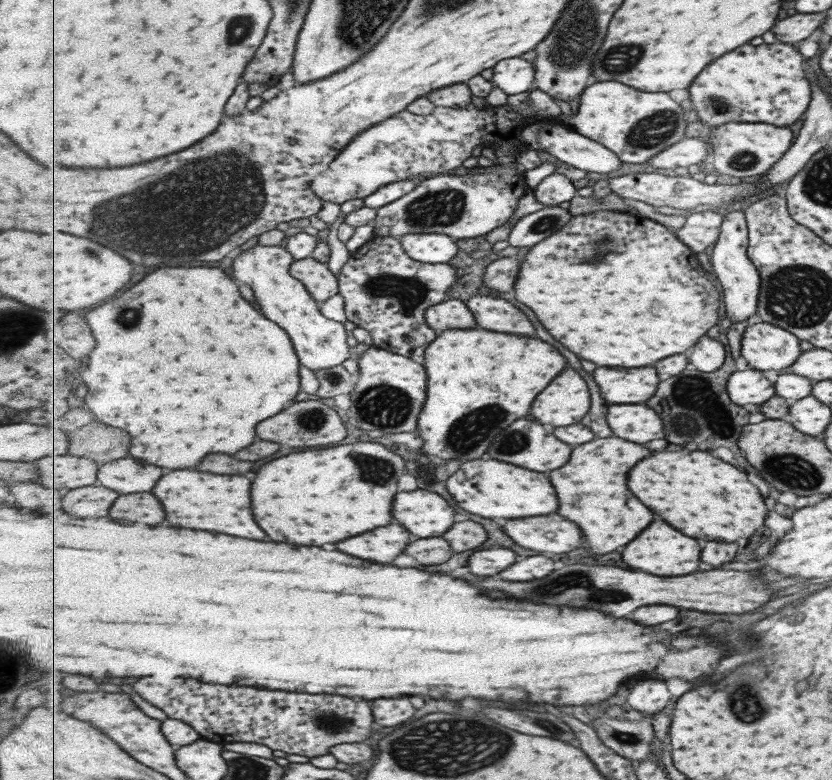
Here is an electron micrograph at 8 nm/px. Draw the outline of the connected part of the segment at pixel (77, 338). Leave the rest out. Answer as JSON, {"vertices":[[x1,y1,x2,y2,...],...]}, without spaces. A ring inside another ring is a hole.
{"vertices":[[69,312,57,328,47,328,47,334,55,336,55,339,59,337,62,347,80,361,85,356,89,356,90,352,93,352,97,346,87,318,81,318,75,312]]}

